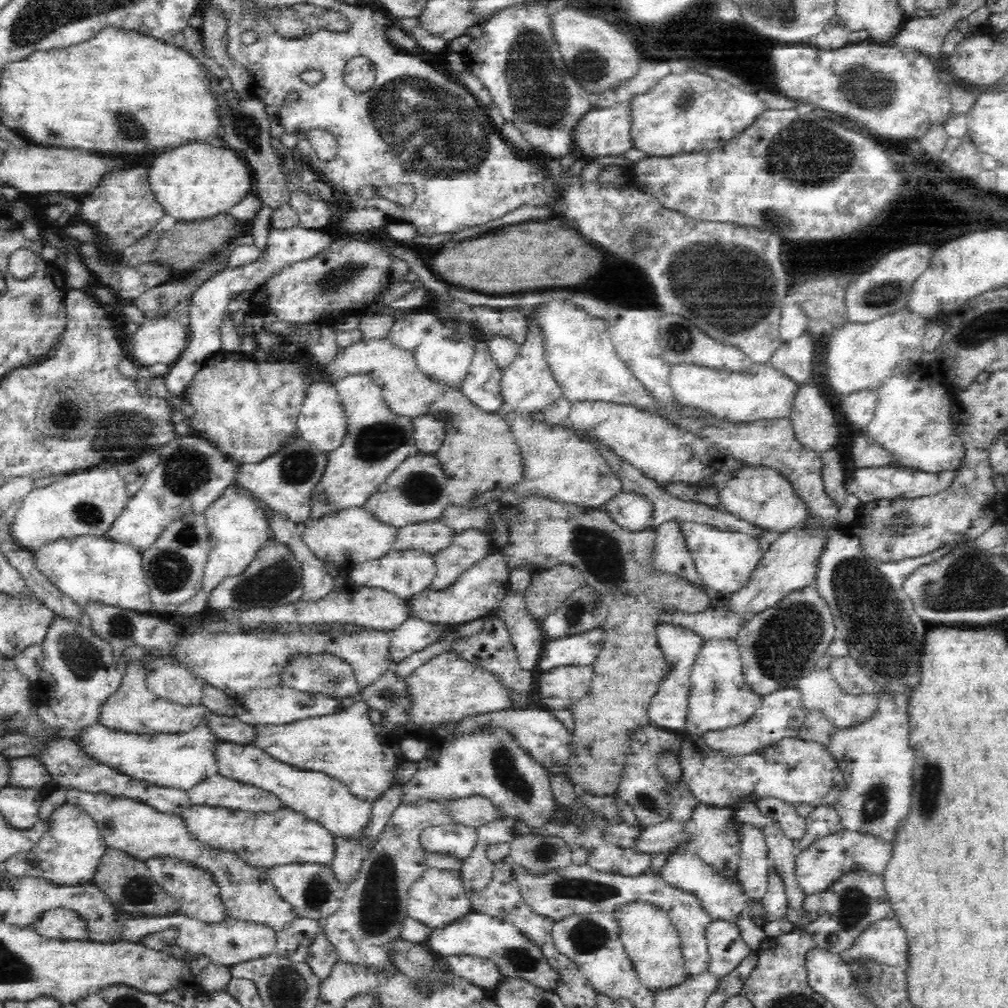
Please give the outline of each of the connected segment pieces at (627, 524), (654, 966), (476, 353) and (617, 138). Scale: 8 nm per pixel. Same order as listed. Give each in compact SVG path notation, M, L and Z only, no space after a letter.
M620 490L610 500L594 507L608 515L618 526L639 531L649 528L653 520L654 503L644 494L632 490Z
M644 900L618 902L610 911L610 915L618 925L618 935L623 949L640 982L655 991L668 988L686 978L684 958L682 958L681 943L676 928L669 920L669 916L656 904Z
M475 341L473 347L462 382L462 393L485 412L495 412L499 405L498 383L501 369L489 353L488 341Z
M636 94L628 96L622 102L618 101L616 104L608 108L592 108L590 112L584 114L580 118L580 122L576 124L574 130L574 143L577 150L585 158L595 158L598 156L620 156L626 154L630 148L634 148L634 141L632 140L632 112L634 112L634 98Z

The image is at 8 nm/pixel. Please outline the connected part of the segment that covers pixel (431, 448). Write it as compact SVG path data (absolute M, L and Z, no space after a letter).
M422 415L411 420L412 445L415 454L433 454L444 438L444 426L437 422L433 416Z

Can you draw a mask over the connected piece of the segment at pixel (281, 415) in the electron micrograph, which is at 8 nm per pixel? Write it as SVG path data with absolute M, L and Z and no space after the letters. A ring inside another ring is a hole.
M220 360L220 362L206 362L206 364L203 364L199 369L196 369L196 372L192 373L192 376L181 386L181 390L177 394L181 395L186 404L192 409L192 414L185 416L186 424L188 424L191 433L202 436L208 443L212 444L212 447L216 448L216 451L220 451L224 456L228 456L236 462L240 460L240 462L238 462L239 464L254 463L260 462L260 460L264 460L264 456L276 452L276 448L280 446L280 442L282 442L284 438L288 438L297 433L295 430L296 420L298 412L300 412L306 381L306 375L300 371L298 365L294 362L272 363L258 360L254 362L252 362L252 360L242 360L242 362L240 362L240 360Z

